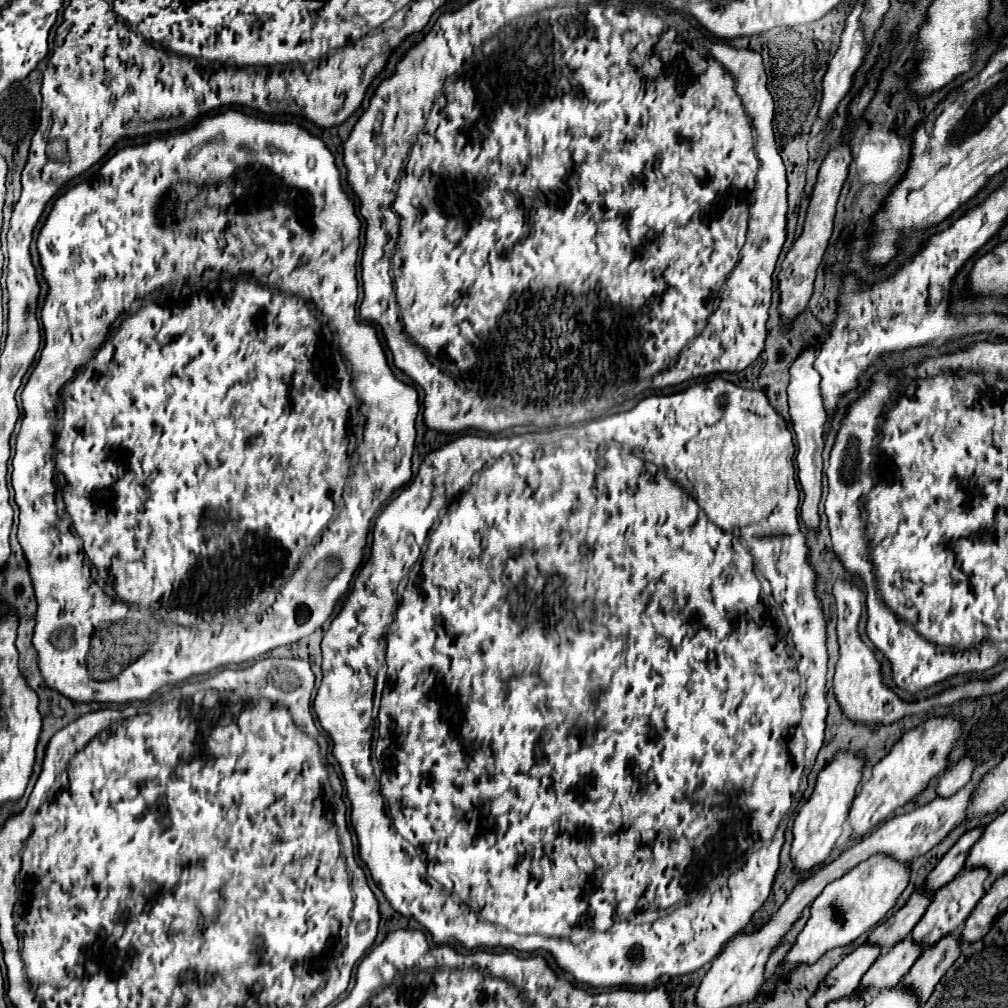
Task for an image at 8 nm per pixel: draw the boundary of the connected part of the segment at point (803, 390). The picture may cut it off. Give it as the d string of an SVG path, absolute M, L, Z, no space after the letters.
M808 345L802 349L798 359L790 367L790 385L788 385L788 405L790 405L790 417L792 417L792 427L796 431L798 439L798 479L804 491L804 503L802 503L802 519L806 521L808 527L816 527L820 523L818 517L818 501L822 493L822 449L824 449L824 439L822 439L822 429L826 423L826 413L822 407L822 395L820 395L820 375L812 367L816 359L816 347Z

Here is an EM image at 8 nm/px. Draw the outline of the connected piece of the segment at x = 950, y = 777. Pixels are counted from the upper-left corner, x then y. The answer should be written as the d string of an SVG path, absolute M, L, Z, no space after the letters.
M960 759L956 765L952 765L952 769L948 769L938 781L938 795L950 797L958 789L962 789L970 781L974 767L976 767L974 759Z

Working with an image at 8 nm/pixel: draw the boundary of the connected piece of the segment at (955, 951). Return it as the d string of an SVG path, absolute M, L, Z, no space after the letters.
M950 933L944 935L938 943L926 947L922 957L914 963L910 973L904 977L904 983L914 989L918 989L918 995L922 995L922 1001L926 1001L936 987L936 983L942 979L942 975L952 967L952 963L960 955L960 935Z

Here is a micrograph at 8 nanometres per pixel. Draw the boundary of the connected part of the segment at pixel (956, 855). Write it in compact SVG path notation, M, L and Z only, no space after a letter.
M974 827L970 831L966 831L958 841L956 845L940 859L940 863L934 867L934 871L928 875L926 879L926 889L928 891L936 891L938 887L950 883L958 871L964 869L964 863L966 863L966 855L970 851L970 847L978 841L978 835L982 835L982 829L980 827Z

